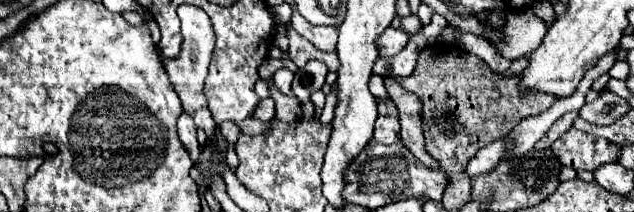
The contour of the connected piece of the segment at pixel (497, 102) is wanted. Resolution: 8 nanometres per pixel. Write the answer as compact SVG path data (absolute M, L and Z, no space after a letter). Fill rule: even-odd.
M441 43L429 45L419 53L413 75L401 79L401 85L407 91L413 91L423 103L421 119L427 151L439 161L439 169L453 179L451 183L463 181L463 185L469 189L471 181L465 175L465 165L469 159L481 147L505 137L523 117L539 115L555 101L553 95L543 93L527 93L527 97L523 97L523 93L517 91L517 75L505 79L493 73L479 57L467 53L465 49ZM451 109L453 113L461 113L461 117L453 117Z

